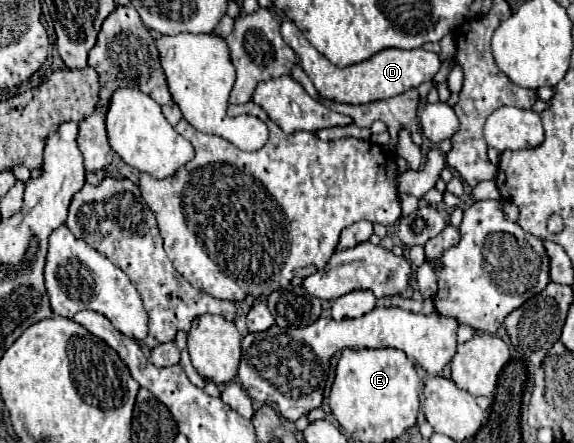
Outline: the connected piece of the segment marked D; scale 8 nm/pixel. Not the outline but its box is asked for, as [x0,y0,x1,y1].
[280,19,439,105]

